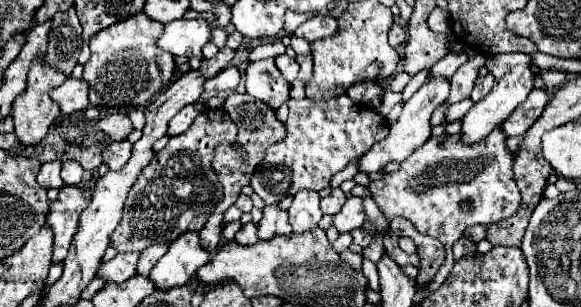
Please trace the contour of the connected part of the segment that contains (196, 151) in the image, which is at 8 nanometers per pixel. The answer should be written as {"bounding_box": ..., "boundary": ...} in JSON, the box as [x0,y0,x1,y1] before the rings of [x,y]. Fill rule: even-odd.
{"bounding_box":[109,109,237,253],"boundary":[[[205,109],[195,117],[195,121],[191,123],[191,127],[185,133],[171,137],[167,141],[165,149],[159,151],[151,159],[151,163],[139,173],[137,181],[133,183],[131,191],[127,193],[127,201],[123,205],[123,217],[121,217],[117,229],[109,235],[109,245],[115,247],[119,253],[131,253],[131,251],[141,253],[143,249],[157,245],[157,243],[169,245],[171,241],[175,241],[179,235],[183,235],[187,231],[201,231],[205,227],[207,219],[213,215],[215,205],[223,199],[223,187],[217,181],[217,175],[213,173],[213,167],[211,167],[213,149],[221,141],[235,141],[235,135],[237,135],[237,127],[231,121],[231,117],[227,115],[227,111]]]}

